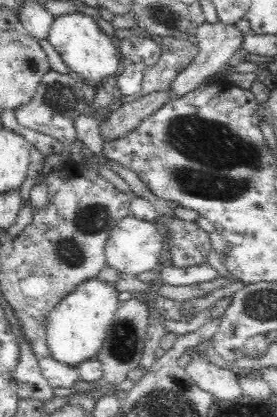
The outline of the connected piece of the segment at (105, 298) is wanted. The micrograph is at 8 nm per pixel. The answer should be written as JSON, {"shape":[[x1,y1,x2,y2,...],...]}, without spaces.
{"shape":[[90,277,52,308,46,318,45,329,48,335,48,348,56,361,76,368,82,361,96,356,100,351,107,327,121,302,115,284,101,281,98,277]]}

